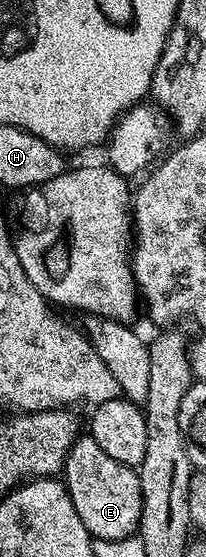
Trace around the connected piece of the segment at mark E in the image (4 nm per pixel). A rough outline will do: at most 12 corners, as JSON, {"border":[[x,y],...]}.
{"border":[[89,435],[64,484],[94,539],[137,534],[142,488]]}

